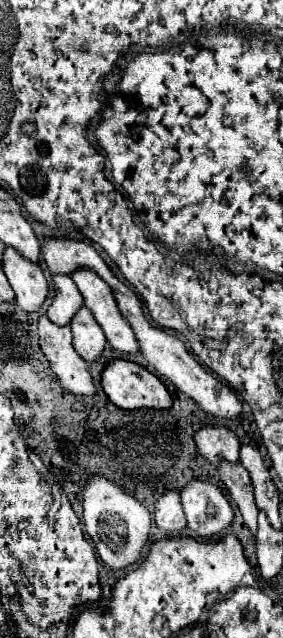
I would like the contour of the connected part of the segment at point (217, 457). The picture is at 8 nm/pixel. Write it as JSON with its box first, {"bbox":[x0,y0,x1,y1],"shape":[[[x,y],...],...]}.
{"bbox":[194,426,240,464],"shape":[[[224,426],[200,428],[200,432],[194,434],[194,442],[198,446],[198,452],[214,464],[218,464],[220,460],[230,460],[230,462],[238,460],[240,440],[232,430]]]}

